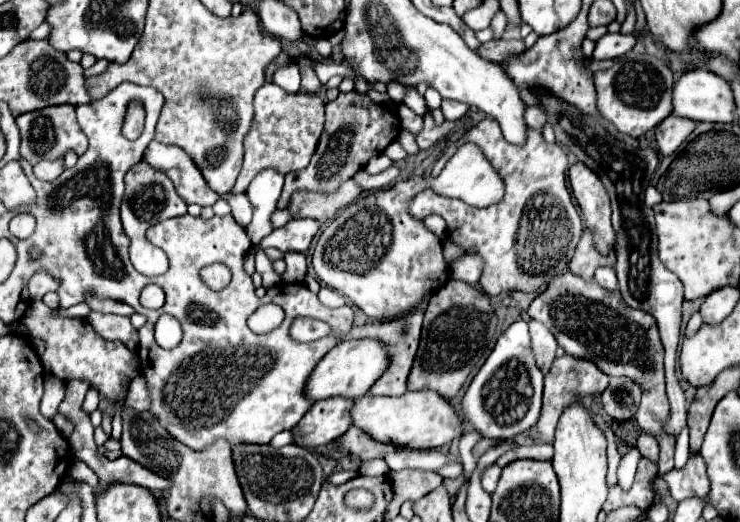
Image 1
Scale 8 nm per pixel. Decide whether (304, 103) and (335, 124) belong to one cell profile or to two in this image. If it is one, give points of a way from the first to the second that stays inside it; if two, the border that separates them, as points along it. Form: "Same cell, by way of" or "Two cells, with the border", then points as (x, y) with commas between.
Two cells, with the border (284, 175), (289, 172), (302, 170), (309, 165), (315, 150), (318, 148), (319, 138), (324, 130), (326, 101)

